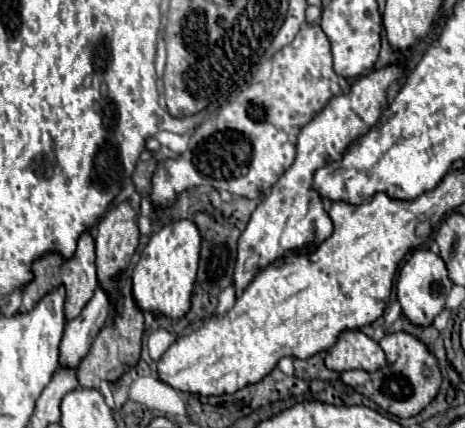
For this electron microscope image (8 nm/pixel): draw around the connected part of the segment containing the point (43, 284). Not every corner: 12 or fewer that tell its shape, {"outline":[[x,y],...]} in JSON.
{"outline":[[82,233],[70,259],[46,253],[32,263],[20,311],[58,285],[66,319],[78,317],[98,287],[96,243]]}

